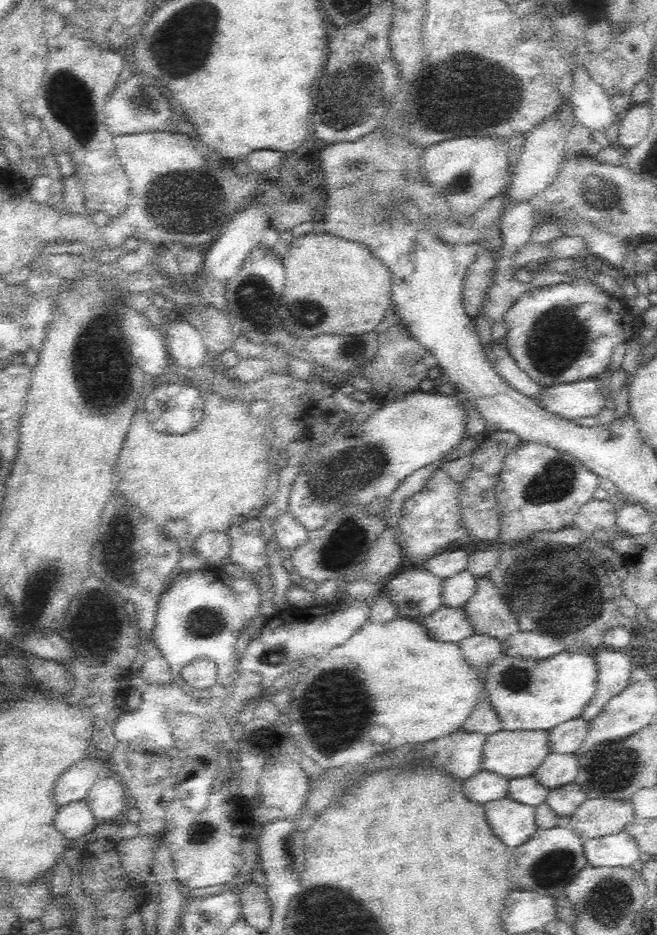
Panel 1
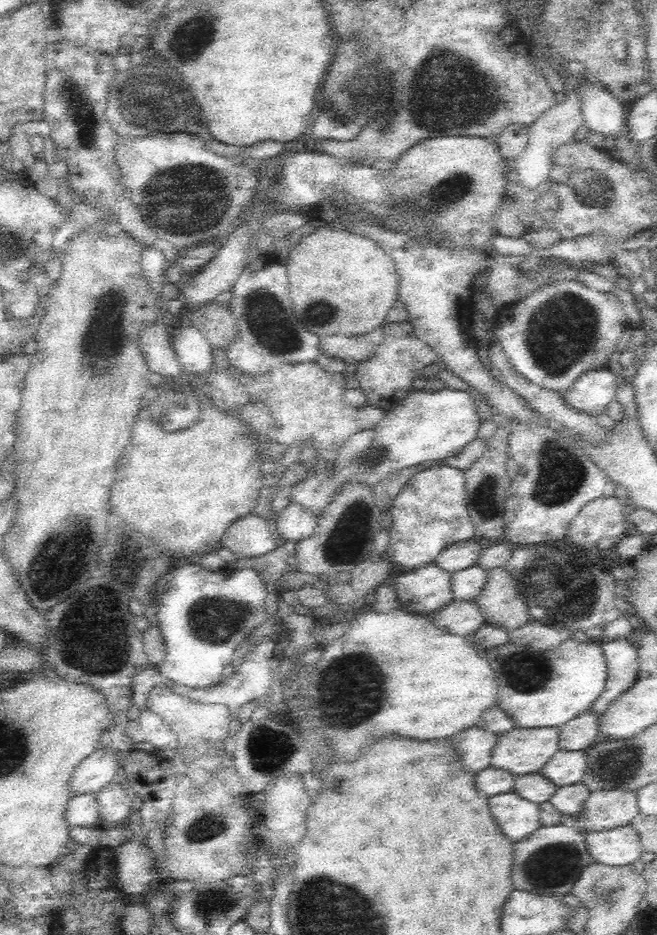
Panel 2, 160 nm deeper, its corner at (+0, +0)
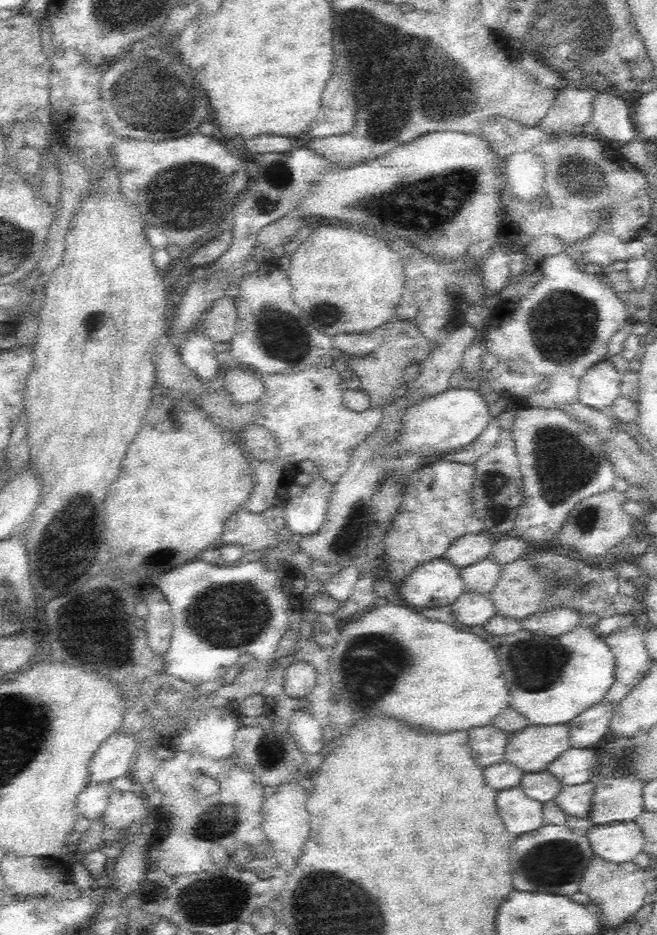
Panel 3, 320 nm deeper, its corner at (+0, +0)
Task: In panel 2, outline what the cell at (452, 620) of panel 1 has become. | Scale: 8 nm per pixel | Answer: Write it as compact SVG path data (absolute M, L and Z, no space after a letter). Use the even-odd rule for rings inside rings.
M453 599L430 619L440 629L465 638L472 636L485 623L484 615L478 609L476 601L468 599L465 601Z

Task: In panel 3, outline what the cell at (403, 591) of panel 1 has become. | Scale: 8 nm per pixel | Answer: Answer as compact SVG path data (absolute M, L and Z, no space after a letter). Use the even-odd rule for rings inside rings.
M444 557L425 562L403 579L399 594L416 610L446 606L464 592L460 569Z

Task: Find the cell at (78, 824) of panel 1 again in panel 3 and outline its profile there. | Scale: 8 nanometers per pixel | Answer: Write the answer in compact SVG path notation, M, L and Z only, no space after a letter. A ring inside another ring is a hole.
M88 783L86 788L78 794L74 804L77 815L84 816L91 821L101 819L108 804L108 794L113 787L110 783Z

